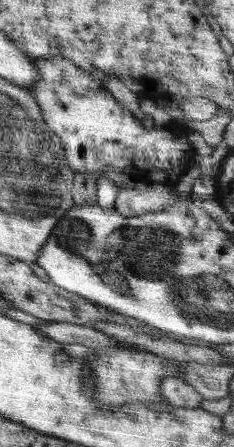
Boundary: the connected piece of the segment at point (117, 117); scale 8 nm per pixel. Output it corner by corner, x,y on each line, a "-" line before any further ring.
56,55
56,57
48,58
31,58
31,61
35,63
39,78
29,88
22,88
26,89
32,97
35,97
38,107
41,109
42,119
62,142
65,160
73,172
76,174
92,173
98,176
105,167
111,165
128,175
134,171
138,173
138,171
148,169
148,171
152,171
148,177
154,181
154,184
166,183
166,181
180,178
184,162
190,159
193,149
186,135
176,137
165,128
146,129
138,115
116,101
108,90
102,88
92,76
76,67
70,59

